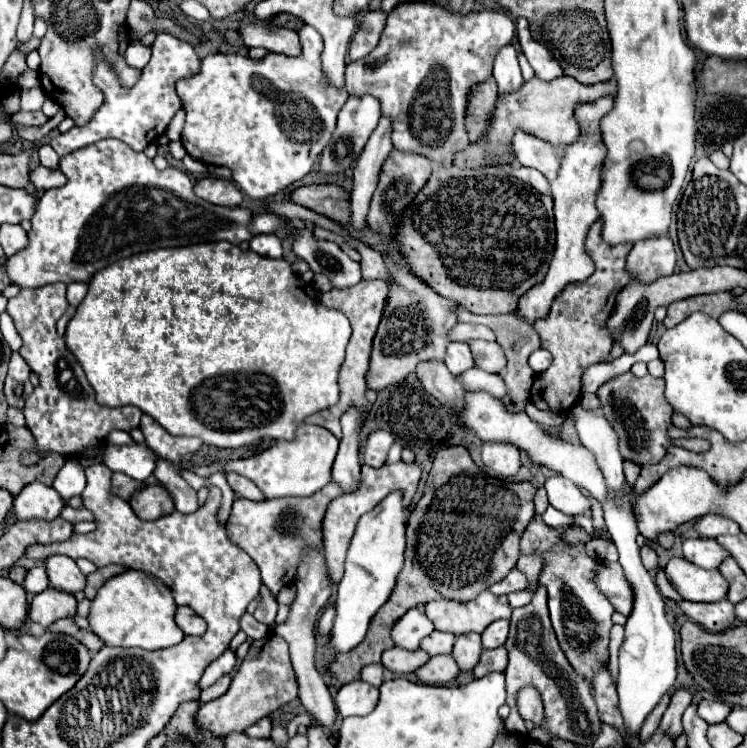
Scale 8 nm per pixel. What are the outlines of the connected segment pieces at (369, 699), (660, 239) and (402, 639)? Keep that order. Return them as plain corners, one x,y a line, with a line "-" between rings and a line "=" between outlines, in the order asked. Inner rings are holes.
363,680
349,682
341,686
335,696
335,708
341,718
349,716
367,716
379,700
379,690
=
651,236
651,240
639,240
627,256
627,270
635,280
651,282
661,276
673,274
675,248
669,236
=
411,608
401,620
397,620
391,628
391,636
397,646
405,650
417,650
421,640
433,630
433,622
425,616
423,610

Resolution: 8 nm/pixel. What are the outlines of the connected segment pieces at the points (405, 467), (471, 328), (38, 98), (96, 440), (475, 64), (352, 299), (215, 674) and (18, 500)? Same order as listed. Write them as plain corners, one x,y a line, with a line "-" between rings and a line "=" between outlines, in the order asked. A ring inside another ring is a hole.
395,462
395,464
385,464
381,468
371,468
371,466
363,466
363,484
357,492
347,494
347,496
339,496
335,498
329,508
327,514
323,518
323,534
325,534
325,556
327,556
327,566
329,566
329,576
331,580
337,584
343,578
343,564
345,564
345,554
351,542
351,536
355,532
355,526
359,522
359,518
373,510
385,496
387,492
393,490
403,490
407,500
413,500
413,494
417,490
419,478
421,478
421,468
413,462
413,464
405,464
405,462
=
455,324
455,328
449,332
449,340
459,340
459,342
467,342
467,340
495,340
495,334
487,328
487,326
477,326
477,324
=
31,88
29,92
21,92
21,110
33,112
33,110
41,110
43,102
45,102
47,94
43,94
43,88
=
47,284
35,290
23,290
15,298
9,298
7,312
15,320
15,328
23,338
19,354
25,358
29,368
39,376
41,384
25,400
25,420
27,428
35,438
35,448
21,456
21,464
29,466
35,460
41,460
47,454
61,456
83,456
85,452
105,444
105,438
111,430
133,430
139,426
141,410
135,406
109,408
101,406
95,400
95,392
85,378
83,368
79,366
73,352
67,348
65,340
57,334
55,324
61,314
67,310
65,284
=
403,2
389,12
387,26
377,48
345,68
345,90
349,94
371,94
381,102
385,116
393,120
393,148
427,156
435,164
451,164
453,156
469,144
465,132
465,108
471,86
491,76
495,54
515,34
513,18
503,10
479,10
467,16
453,14
423,2
=
361,280
359,284
351,286
351,288
331,288
329,292
321,294
321,302
329,308
335,308
335,310
341,310
349,322
351,322
351,328
353,328
353,334
351,334
351,340
347,344
347,356
345,356
345,362
341,366
341,372
339,372
339,388
341,388
341,398
335,406
327,408
325,412
319,412
319,414
313,414
309,416
305,422
307,424
317,424
317,426
323,426
327,428
335,438
341,440
341,424
339,424
339,418
341,414
347,410
347,408
359,408
363,412
363,418
367,418
369,410
371,410
371,404
365,400
365,374
367,374
367,368
369,368
369,352
371,352
371,344
373,344
373,336
377,332
377,326
379,326
379,320
383,316
383,308
387,304
387,292
389,292
389,286
383,282
383,280
=
225,650
215,662
211,662
211,664
207,666
207,670
203,672
203,676
201,676
201,680
199,680
199,688
201,688
201,690
209,688
215,680
219,680
221,676
229,674
233,668
235,668
235,654
233,654
231,650
=
39,482
27,484
13,500
13,512
19,520
55,520
63,506
57,490

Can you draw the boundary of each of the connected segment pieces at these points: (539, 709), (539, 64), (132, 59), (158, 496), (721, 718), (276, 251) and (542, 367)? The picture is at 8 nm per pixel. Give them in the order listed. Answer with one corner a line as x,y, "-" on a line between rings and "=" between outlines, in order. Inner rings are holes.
531,686
523,688
519,692
517,704
519,704
519,714
523,716
523,720
531,720
535,726
543,726
543,720
545,720
543,702
535,688
531,688
=
517,18
517,36
519,36
519,42
521,42
523,54
527,56
529,64
533,66
535,74
541,80
553,80
553,78
563,76
559,62
553,58
553,54
543,44
533,40
531,30
529,30
529,22
523,20
523,18
=
135,40
125,52
125,60
133,68
143,68
143,64
147,64
149,58
151,58
151,46
145,46
141,40
=
147,484
147,486
139,488
139,492
135,492
135,496
131,496
129,504
131,504
131,508
135,506
135,514
141,520
157,520
159,516
171,514
175,510
171,496
159,484
153,484
153,486
=
701,700
699,702
699,716
707,722
707,724
719,724
725,722
725,718
729,716
731,706
717,702
717,700
=
257,234
251,238
251,250
267,256
267,258
281,258
283,256
283,248
281,248
281,240
275,234
=
543,348
535,350
535,352
529,356
529,366
531,366
537,374
545,372
545,370
551,366
551,354
549,354
547,350
543,350

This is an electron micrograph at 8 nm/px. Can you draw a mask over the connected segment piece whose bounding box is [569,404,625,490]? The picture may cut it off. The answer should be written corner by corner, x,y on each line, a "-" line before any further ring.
581,404
571,408
569,414
575,422
579,442
595,454
607,486
619,490
625,482
625,476
623,458
619,454
619,438
613,424
601,412
585,410

